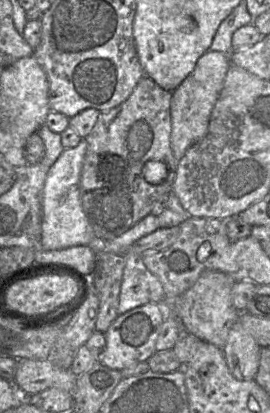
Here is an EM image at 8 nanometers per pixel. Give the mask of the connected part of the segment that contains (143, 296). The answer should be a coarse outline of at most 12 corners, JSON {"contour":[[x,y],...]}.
{"contour":[[126,253],[118,314],[160,304],[163,286],[137,253]]}

